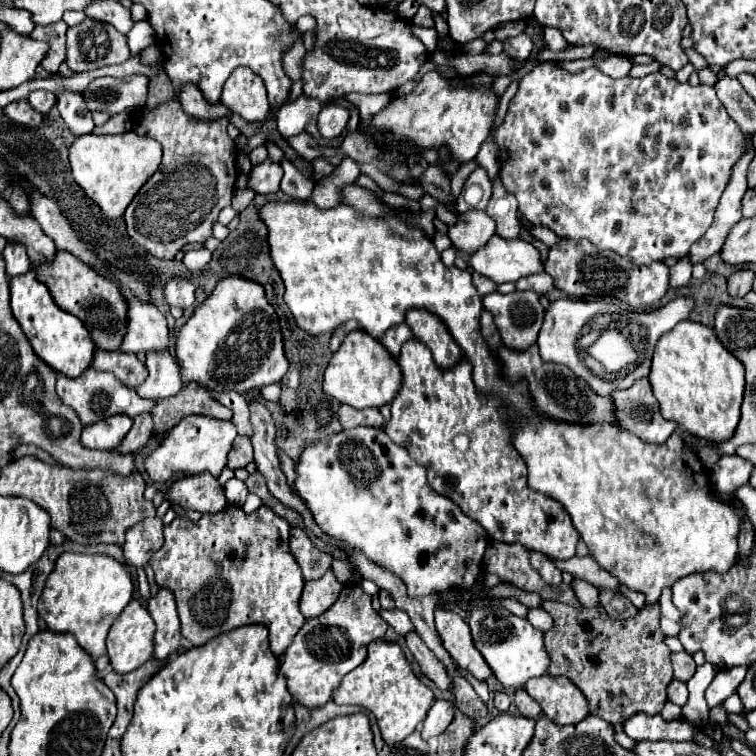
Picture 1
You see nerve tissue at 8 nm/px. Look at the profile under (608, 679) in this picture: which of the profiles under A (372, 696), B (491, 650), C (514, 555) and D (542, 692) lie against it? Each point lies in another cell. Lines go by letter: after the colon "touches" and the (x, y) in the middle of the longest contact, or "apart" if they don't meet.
A: apart
B: touches (546, 652)
C: touches (561, 602)
D: touches (574, 685)

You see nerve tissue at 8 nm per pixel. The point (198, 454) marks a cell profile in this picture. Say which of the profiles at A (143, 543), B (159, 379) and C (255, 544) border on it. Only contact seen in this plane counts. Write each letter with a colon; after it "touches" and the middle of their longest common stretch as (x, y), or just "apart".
A: apart
B: apart
C: apart

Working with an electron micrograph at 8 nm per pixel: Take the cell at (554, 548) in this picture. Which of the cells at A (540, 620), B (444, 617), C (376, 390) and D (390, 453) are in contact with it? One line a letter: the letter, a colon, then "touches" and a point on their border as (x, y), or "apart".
A: apart
B: apart
C: touches (402, 379)
D: touches (432, 486)

